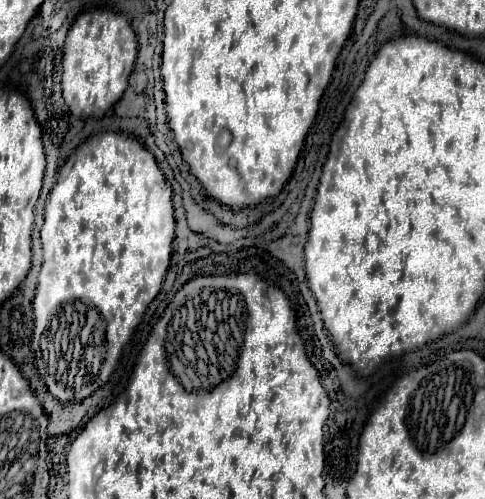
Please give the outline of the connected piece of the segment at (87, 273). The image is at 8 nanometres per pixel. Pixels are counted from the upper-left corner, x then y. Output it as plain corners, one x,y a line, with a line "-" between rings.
101,132
89,136
83,144
75,148
75,152
65,160
65,164
59,168
57,182
49,194
49,202
45,204
45,224
41,230
43,240
43,266
39,272
39,284
37,284
37,296
35,296
35,332
31,338
31,348
35,352
37,370
43,382
47,384
49,392
61,400
61,402
79,402
87,396
91,396
99,386
103,386
111,372
117,366
117,360
121,356
123,346
129,342
131,332
141,322
147,306
157,296
161,282
167,274
169,260
171,260
171,244
175,238
175,216
173,216
173,188
159,170
153,154
139,142
135,136
125,136
123,132

